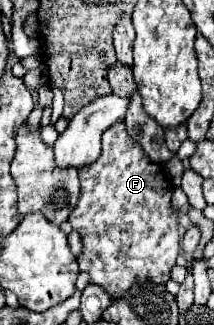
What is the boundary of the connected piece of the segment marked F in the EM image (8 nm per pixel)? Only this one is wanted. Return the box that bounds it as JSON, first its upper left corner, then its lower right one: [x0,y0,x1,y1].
[69,121,179,299]

